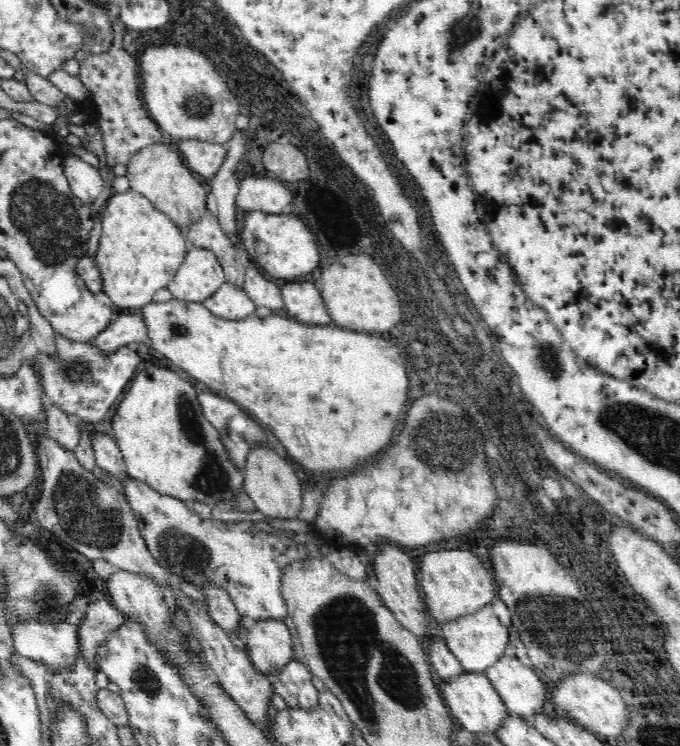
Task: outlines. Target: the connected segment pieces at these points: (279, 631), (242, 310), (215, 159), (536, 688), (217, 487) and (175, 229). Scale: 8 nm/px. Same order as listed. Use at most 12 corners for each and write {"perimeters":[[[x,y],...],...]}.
{"perimeters":[[[282,619],[249,622],[246,645],[260,671],[294,658],[295,640]],[[224,280],[203,300],[212,313],[245,317],[256,310],[243,285]],[[181,139],[174,144],[200,178],[214,178],[227,156],[223,144]],[[507,651],[485,670],[529,725],[546,705],[533,667]],[[148,364],[112,436],[130,478],[229,503],[243,475],[198,388]],[[130,187],[100,212],[94,258],[121,309],[167,286],[184,229]]]}

